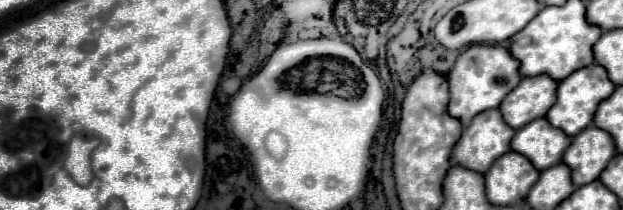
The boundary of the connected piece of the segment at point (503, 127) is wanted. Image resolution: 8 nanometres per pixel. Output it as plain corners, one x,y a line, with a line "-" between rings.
486,109
478,113
472,123
464,127
462,137
454,145
452,165
486,173
500,155
510,151
510,139
514,133
516,129
502,119
500,109

